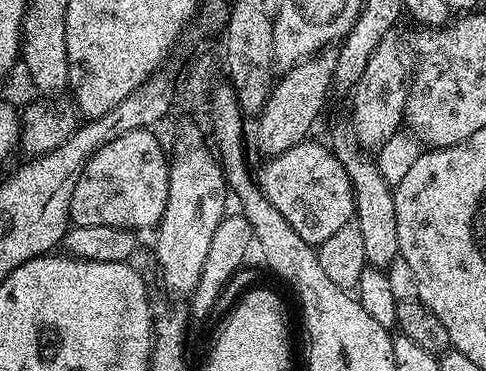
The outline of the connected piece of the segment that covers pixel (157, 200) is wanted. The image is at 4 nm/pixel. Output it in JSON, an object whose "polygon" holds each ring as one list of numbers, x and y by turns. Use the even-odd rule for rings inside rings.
{"polygon":[[137,129,125,131,119,139,113,139,111,143,105,143,85,163,81,171,81,179,77,179,77,187,71,196,71,221,77,225,93,227,117,227,118,229,154,230,159,224,161,215,165,215,165,199,169,195,169,157,163,154,163,145,154,137,151,129]]}

